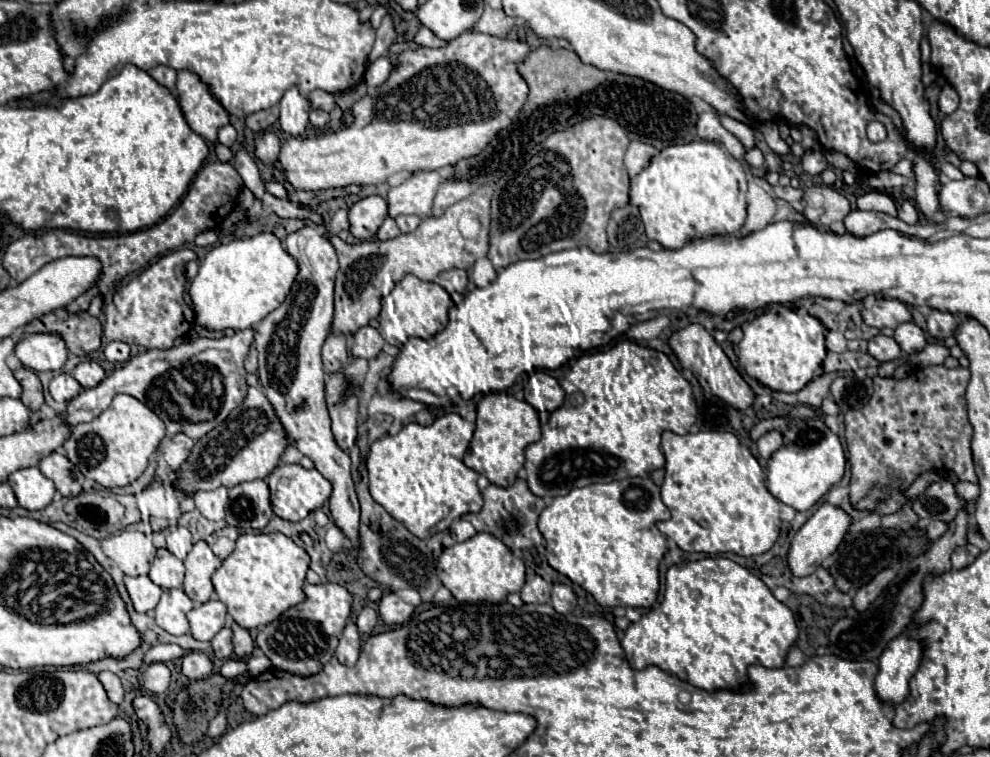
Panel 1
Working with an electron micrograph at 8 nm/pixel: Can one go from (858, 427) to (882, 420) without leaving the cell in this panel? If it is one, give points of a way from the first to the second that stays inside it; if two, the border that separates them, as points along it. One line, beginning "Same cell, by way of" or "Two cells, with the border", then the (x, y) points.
Same cell, by way of (868, 426), (872, 418)

